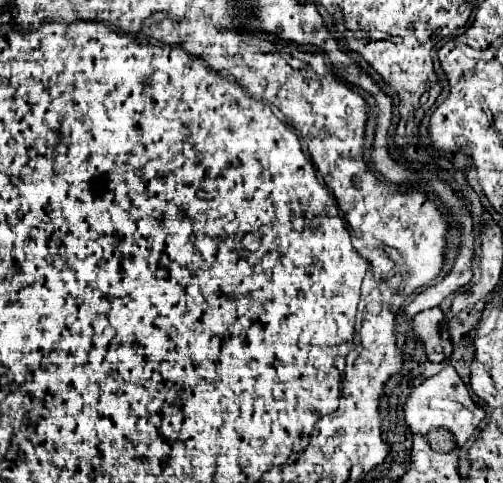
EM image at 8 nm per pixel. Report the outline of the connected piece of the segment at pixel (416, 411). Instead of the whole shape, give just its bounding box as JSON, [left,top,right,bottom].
[404,365,484,447]

